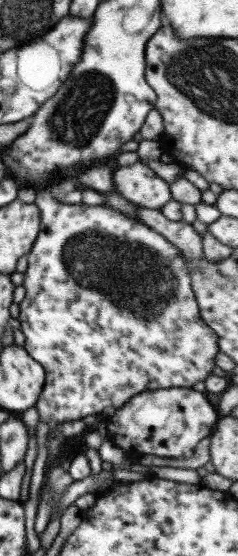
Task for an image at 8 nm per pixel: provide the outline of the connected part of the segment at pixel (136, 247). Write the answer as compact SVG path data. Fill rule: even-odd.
M50 187L38 189L34 203L41 212L40 233L32 249L28 252L28 267L24 273L24 282L22 283L22 286L26 289L26 295L19 303L20 313L17 320L21 323L21 330L25 335L24 349L26 349L28 355L34 357L34 360L46 372L44 391L36 402L36 409L38 409L38 415L40 415L39 420L44 421L50 429L48 431L48 453L45 463L47 470L51 465L54 465L56 457L62 453L66 438L60 432L56 432L58 425L62 425L66 421L82 420L88 415L100 415L104 407L119 408L138 393L168 389L168 387L192 388L198 381L205 381L208 376L212 375L212 369L216 366L215 360L220 351L216 332L201 318L185 259L174 243L164 239L160 233L156 233L142 221L136 222L124 214L114 212L113 208L105 205L105 203L96 206L88 206L83 203L62 205L62 202L58 203L54 199Z

